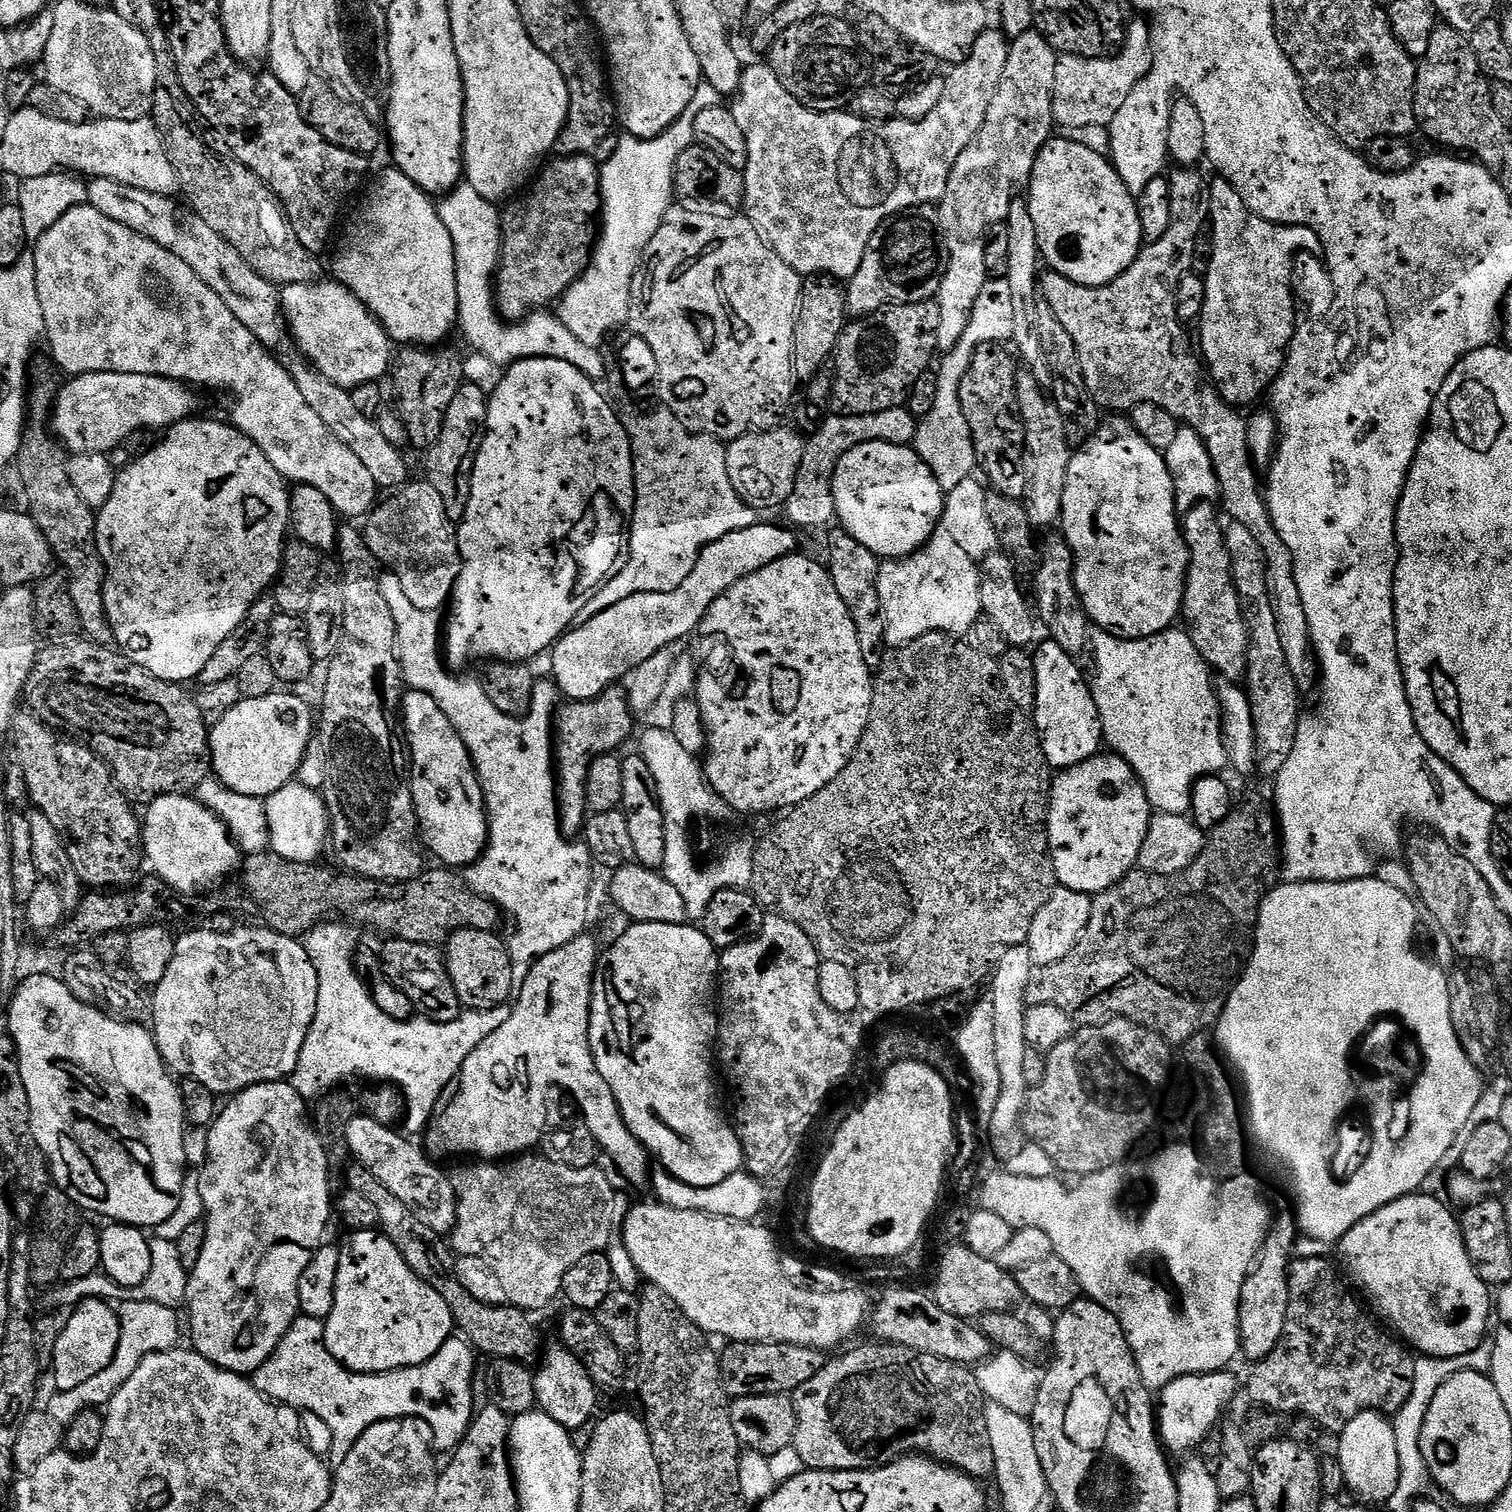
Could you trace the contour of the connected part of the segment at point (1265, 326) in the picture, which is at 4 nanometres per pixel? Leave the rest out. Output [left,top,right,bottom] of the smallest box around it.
[1200,178,1322,406]

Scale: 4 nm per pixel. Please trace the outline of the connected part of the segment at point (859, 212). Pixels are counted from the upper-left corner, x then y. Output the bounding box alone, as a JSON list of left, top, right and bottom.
[730,30,1010,282]

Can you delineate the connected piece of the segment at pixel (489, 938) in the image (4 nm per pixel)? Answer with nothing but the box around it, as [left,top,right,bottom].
[443,928,513,1012]

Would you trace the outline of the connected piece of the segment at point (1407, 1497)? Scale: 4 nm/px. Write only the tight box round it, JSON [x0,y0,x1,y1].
[1395,1342,1492,1504]

